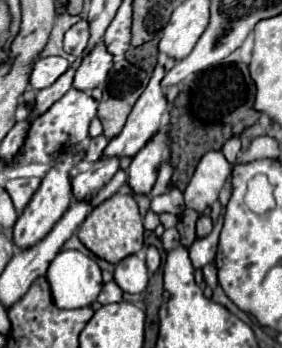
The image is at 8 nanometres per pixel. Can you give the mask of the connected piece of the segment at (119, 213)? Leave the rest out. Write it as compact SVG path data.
M114 193L110 199L92 209L92 213L84 219L78 231L80 241L100 259L108 263L118 263L128 255L138 253L144 247L144 227L142 217L138 213L138 205L132 193Z

